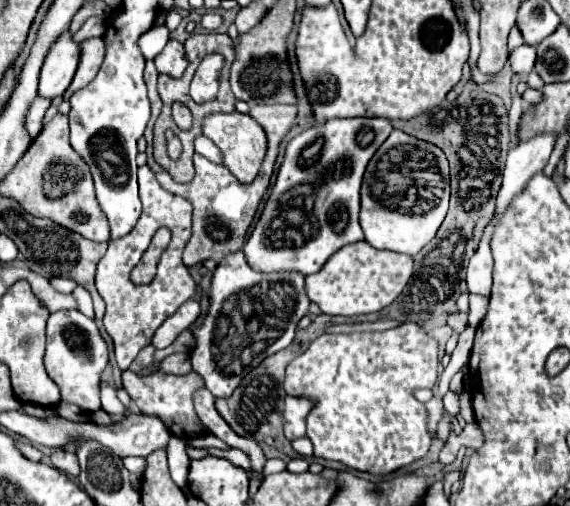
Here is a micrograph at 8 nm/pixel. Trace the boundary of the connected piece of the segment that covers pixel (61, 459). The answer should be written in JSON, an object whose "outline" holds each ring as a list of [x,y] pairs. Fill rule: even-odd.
{"outline":[[[57,449],[57,451],[51,455],[51,465],[57,467],[59,471],[71,475],[71,477],[77,477],[77,475],[79,475],[79,463],[77,463],[77,455],[75,455],[75,453]]]}

